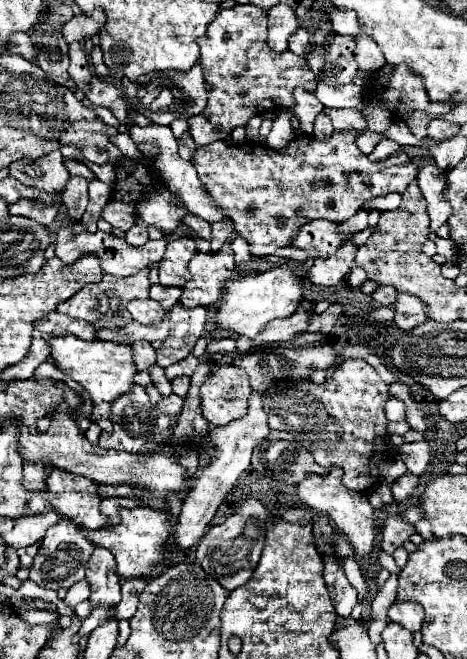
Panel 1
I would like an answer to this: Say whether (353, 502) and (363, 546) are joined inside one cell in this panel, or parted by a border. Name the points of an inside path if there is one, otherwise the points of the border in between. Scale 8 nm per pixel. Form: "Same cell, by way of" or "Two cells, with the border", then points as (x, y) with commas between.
Same cell, by way of (351, 525)

